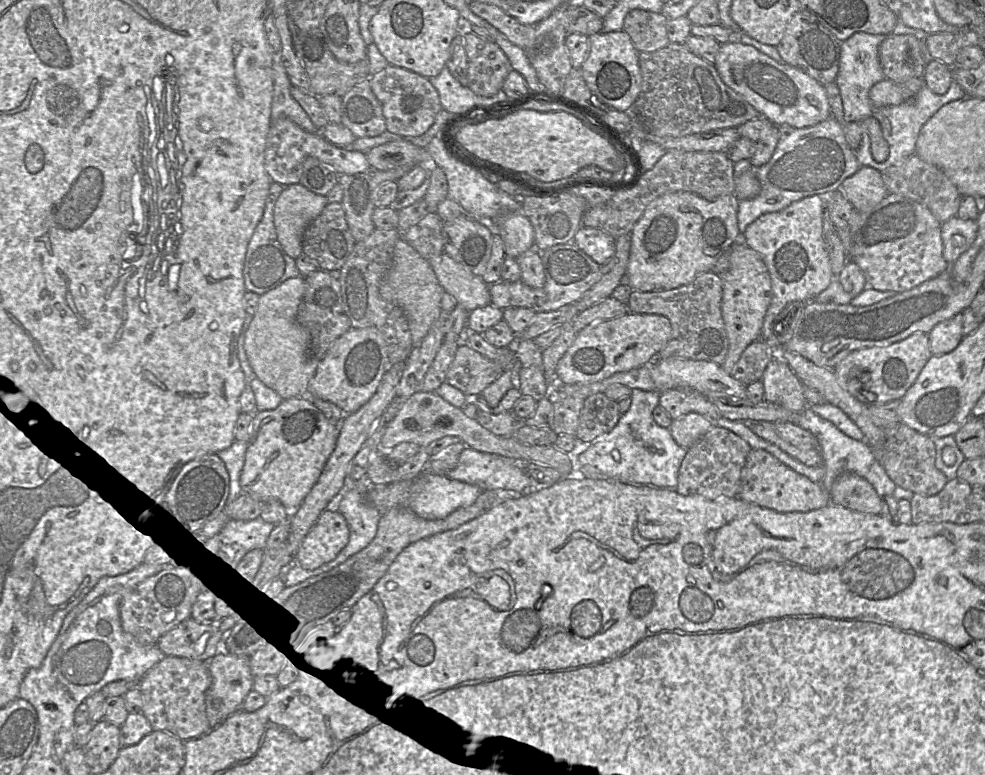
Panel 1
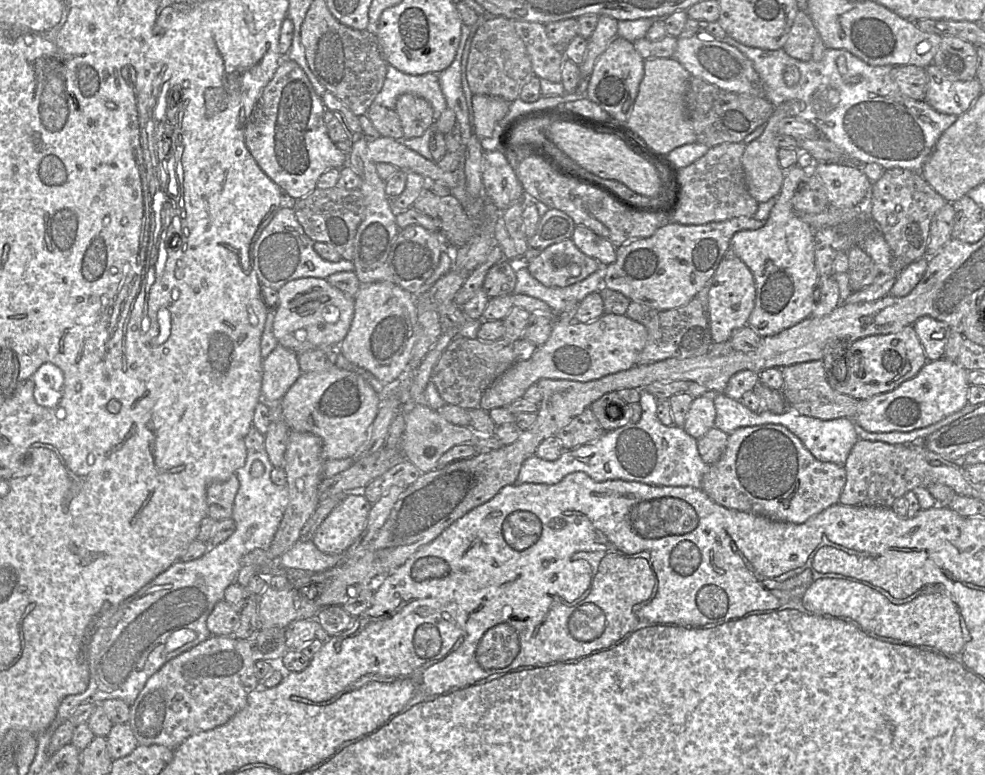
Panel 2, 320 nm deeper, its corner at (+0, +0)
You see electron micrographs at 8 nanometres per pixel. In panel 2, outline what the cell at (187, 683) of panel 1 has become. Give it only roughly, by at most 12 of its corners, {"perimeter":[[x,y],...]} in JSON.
{"perimeter":[[285,628],[211,636],[130,706],[138,745],[175,749],[225,724],[278,663]]}

